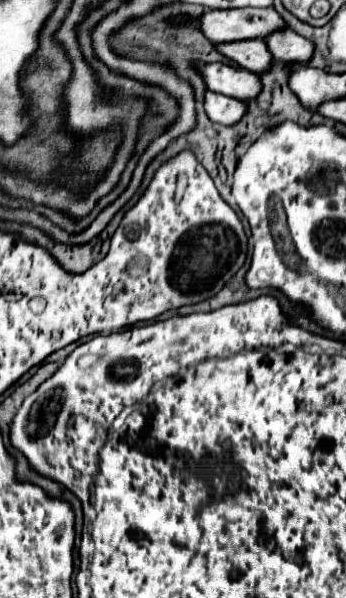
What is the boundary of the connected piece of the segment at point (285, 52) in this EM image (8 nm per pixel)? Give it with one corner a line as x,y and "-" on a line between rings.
290,28
278,30
278,34
270,34
270,38
262,40
266,42
272,58
278,62
308,62
314,52
314,44

